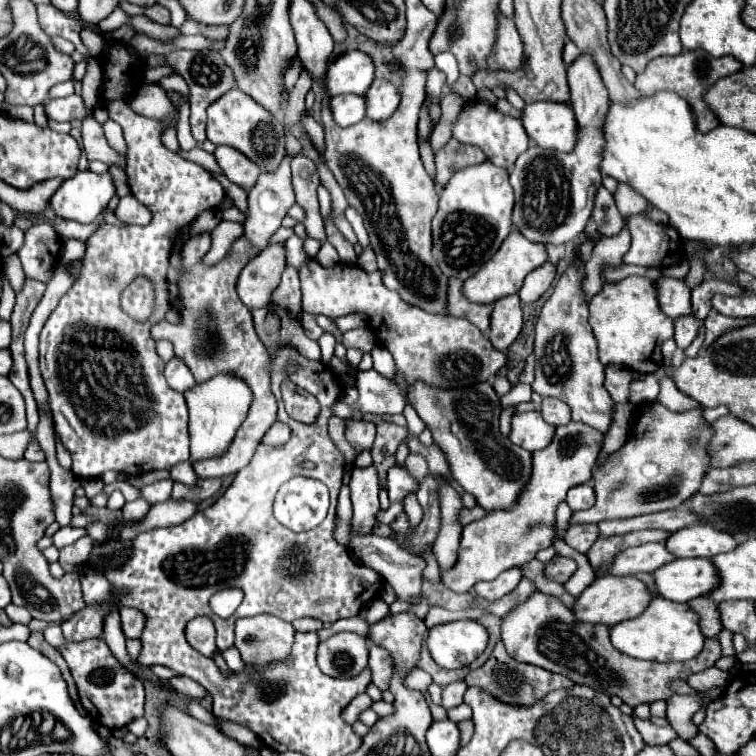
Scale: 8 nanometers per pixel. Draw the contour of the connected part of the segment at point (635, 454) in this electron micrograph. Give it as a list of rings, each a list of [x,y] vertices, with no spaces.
[[[657,401],[643,405],[627,443],[613,453],[605,465],[595,469],[593,485],[597,503],[583,513],[573,513],[571,521],[599,523],[605,519],[627,519],[675,509],[685,503],[697,493],[699,481],[709,469],[707,455],[701,449],[695,449],[695,445],[687,445],[699,429],[703,429],[703,441],[707,441],[707,423],[699,413],[671,413]]]

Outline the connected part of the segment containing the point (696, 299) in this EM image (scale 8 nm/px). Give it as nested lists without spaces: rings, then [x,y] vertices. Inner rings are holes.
[[[709,279],[699,283],[693,291],[691,291],[691,303],[693,303],[693,315],[697,319],[705,319],[711,311],[711,297],[715,293],[723,293],[723,295],[743,295],[743,289],[739,289],[739,285],[735,283],[727,283],[721,279]]]

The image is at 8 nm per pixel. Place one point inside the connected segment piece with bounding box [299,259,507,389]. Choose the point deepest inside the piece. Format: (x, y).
(449, 352)

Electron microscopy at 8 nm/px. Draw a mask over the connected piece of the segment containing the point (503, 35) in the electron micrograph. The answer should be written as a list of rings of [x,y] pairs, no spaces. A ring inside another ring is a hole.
[[[497,11],[497,37],[491,55],[487,57],[487,69],[519,69],[523,63],[523,43],[515,29],[513,19],[503,17]]]

